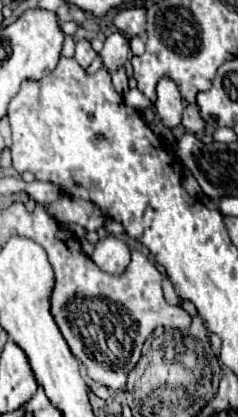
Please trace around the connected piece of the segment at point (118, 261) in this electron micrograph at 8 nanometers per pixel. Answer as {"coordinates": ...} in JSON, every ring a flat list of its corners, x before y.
{"coordinates":[[109,234,93,246,91,260,107,274,121,274,131,260,131,252,123,240]]}

